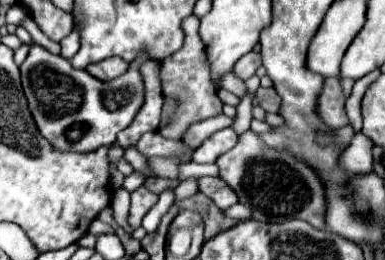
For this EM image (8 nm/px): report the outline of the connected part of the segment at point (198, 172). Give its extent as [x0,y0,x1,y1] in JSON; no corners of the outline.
[179,161,219,179]

